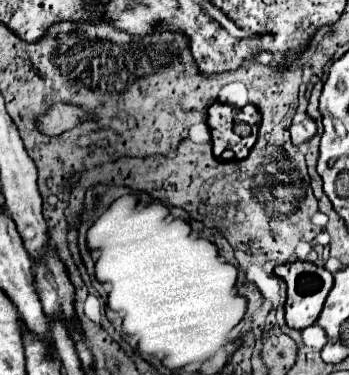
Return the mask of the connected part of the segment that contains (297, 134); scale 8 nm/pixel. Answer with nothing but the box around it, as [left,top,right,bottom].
[290,116,316,144]

